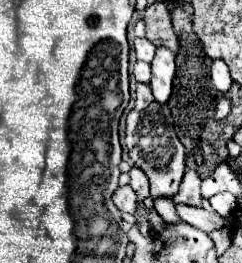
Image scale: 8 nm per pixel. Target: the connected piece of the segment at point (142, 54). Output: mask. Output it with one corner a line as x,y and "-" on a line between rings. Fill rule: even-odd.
135,38
133,48
135,48
135,54
137,54
137,60
151,62
153,56
155,56
155,46
147,38

